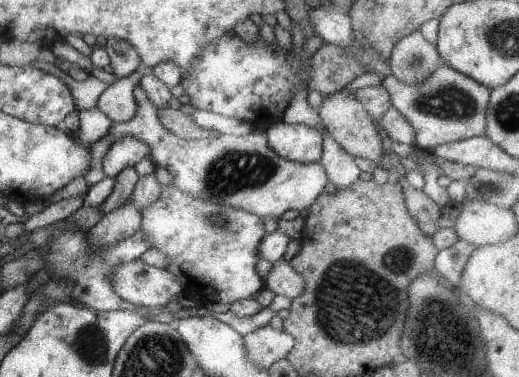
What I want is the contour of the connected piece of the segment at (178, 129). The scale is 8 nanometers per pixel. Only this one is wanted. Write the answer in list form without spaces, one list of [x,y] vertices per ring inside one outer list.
[[[173,108],[159,109],[157,117],[159,117],[159,121],[165,129],[168,129],[182,140],[209,139],[220,135],[218,131],[199,127],[197,123],[191,121],[189,115]]]

